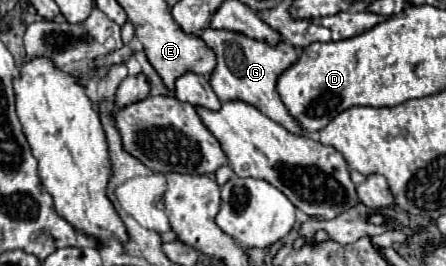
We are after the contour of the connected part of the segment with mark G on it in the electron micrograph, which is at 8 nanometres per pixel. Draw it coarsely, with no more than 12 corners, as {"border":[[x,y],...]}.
{"border":[[204,29],[222,103],[244,101],[294,135],[302,125],[276,81],[298,61],[290,43]]}

